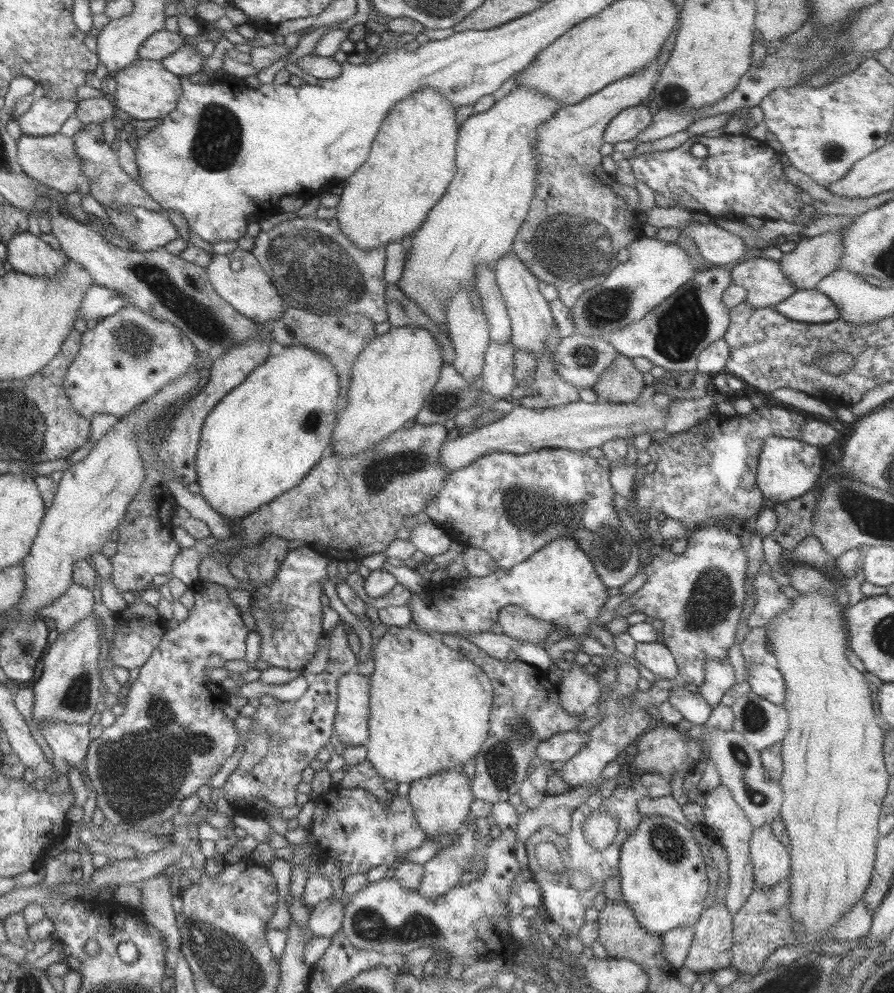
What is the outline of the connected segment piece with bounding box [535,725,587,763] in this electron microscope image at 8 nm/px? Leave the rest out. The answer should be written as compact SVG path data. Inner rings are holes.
M577 725L567 732L555 734L545 741L537 743L535 747L536 760L564 763L585 745L587 732L577 730Z

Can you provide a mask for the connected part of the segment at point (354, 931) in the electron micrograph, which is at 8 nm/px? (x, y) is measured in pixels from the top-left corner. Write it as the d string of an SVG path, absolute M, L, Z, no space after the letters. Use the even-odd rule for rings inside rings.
M505 831L483 847L484 870L468 884L459 884L449 889L445 894L435 899L424 899L416 889L401 887L391 875L378 881L368 882L351 895L343 910L342 923L339 932L357 949L372 950L378 953L403 953L419 947L431 947L435 958L446 958L451 963L461 963L464 970L476 962L489 962L493 958L501 958L508 963L514 963L516 951L515 941L509 931L506 915L510 914L507 907L511 894L517 892L521 870L515 858L514 831Z

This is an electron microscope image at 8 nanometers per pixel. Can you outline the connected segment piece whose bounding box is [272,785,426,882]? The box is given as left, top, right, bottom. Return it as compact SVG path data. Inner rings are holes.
M332 785L316 795L312 802L313 814L308 827L303 830L303 841L294 848L273 849L272 855L300 865L308 873L319 873L329 858L335 860L341 882L352 874L365 875L370 868L381 864L391 868L404 860L405 853L423 844L426 837L413 817L407 798L398 794L389 803L381 805L369 791ZM312 861L315 864L311 865Z

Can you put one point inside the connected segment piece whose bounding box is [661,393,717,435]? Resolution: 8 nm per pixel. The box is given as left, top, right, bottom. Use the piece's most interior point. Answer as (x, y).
(681, 414)

